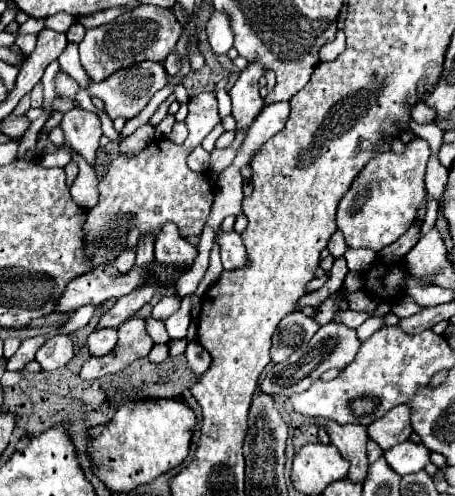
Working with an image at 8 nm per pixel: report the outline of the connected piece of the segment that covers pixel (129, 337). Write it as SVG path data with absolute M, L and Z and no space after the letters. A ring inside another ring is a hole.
M133 316L131 320L127 320L127 324L121 324L117 328L117 332L119 332L119 342L109 356L89 358L81 366L79 376L83 380L95 380L95 378L101 378L105 374L121 372L133 360L143 358L151 352L153 340L149 338L149 334L145 330L145 320L143 318Z

